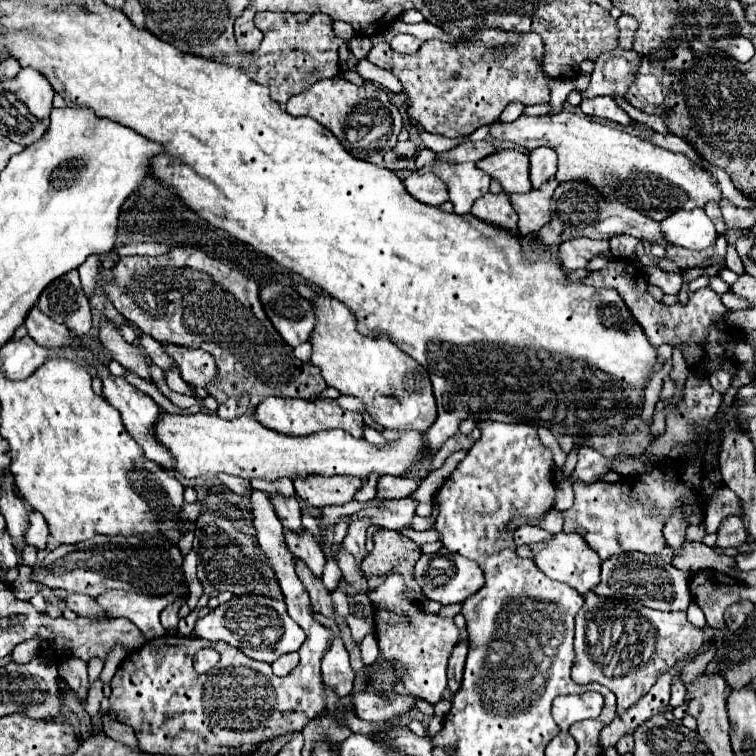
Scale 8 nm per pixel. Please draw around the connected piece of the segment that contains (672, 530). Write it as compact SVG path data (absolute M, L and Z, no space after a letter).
M675 512L663 526L663 534L667 544L673 548L673 552L679 552L683 542L685 542L685 530L687 530L687 522L681 516L681 512Z

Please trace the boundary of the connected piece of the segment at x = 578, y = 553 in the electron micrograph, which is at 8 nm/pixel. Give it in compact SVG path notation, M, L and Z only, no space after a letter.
M555 534L555 538L531 544L533 560L541 572L545 572L549 578L559 580L575 588L581 596L585 596L589 590L593 590L599 584L599 572L601 572L601 558L585 544L585 540L579 534Z

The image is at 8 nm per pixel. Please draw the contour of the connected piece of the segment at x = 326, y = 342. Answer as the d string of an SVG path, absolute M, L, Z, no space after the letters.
M319 294L313 300L313 314L317 316L317 324L313 328L313 336L309 338L313 352L311 352L311 362L321 370L321 376L325 378L327 386L337 388L341 394L347 396L357 396L361 398L369 412L375 414L375 422L381 424L383 428L393 428L393 430L417 430L425 432L437 418L437 408L435 408L435 396L431 390L431 380L411 356L407 356L403 350L399 350L389 338L369 338L357 332L357 320L355 316L335 298L327 294Z

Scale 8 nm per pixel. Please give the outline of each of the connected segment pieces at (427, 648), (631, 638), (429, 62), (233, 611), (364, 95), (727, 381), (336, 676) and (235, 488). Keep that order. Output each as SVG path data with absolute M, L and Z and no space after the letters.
M399 574L389 576L369 598L375 602L375 632L379 650L385 660L397 662L397 674L405 690L415 698L423 698L429 704L437 704L447 688L447 660L453 646L459 642L459 630L453 618L441 618L439 614L425 614L419 604L403 598L405 584Z
M595 592L585 596L585 604L577 614L577 628L575 628L575 664L571 668L571 678L577 684L599 682L607 686L617 696L617 712L625 712L631 708L641 696L649 692L649 688L663 676L683 654L697 650L705 640L703 628L693 626L685 612L659 612L645 608L635 602L625 600L609 600Z
M483 30L477 40L463 40L461 44L445 44L441 40L427 40L417 54L399 54L391 50L387 42L379 42L371 48L367 60L379 68L389 70L403 84L403 94L407 96L407 112L415 118L427 132L441 134L447 138L469 136L481 126L493 124L505 106L513 100L523 104L545 104L549 102L549 78L541 70L543 44L539 34L511 34L503 30Z
M237 596L229 602L211 610L205 618L199 618L195 624L197 636L211 642L225 642L233 648L239 648L245 656L261 662L275 662L279 656L295 652L301 648L305 640L305 632L297 626L297 622L287 614L285 602L265 598L265 596Z
M343 76L315 82L307 92L287 102L287 112L291 116L309 116L317 120L337 136L337 140L351 156L379 166L383 164L383 156L395 148L403 126L399 108L391 104L383 88L377 88L371 82L365 82L365 86L359 88Z
M717 370L717 372L713 372L713 374L709 376L709 384L711 384L719 394L725 394L725 392L729 390L729 386L731 386L731 378L733 378L731 372L727 372L727 370Z
M313 611L313 618L334 631L334 639L331 650L323 656L321 660L321 672L323 672L323 680L327 686L335 688L339 696L347 696L353 690L353 680L355 680L355 672L349 666L349 652L345 650L341 638L339 638L339 628L333 620Z
M216 474L215 478L218 482L223 484L225 488L229 488L231 492L235 492L235 494L239 494L243 500L247 500L249 498L249 490L251 490L251 486L249 486L249 482L247 480L241 480L241 478L237 478L237 476L229 476L229 474Z

